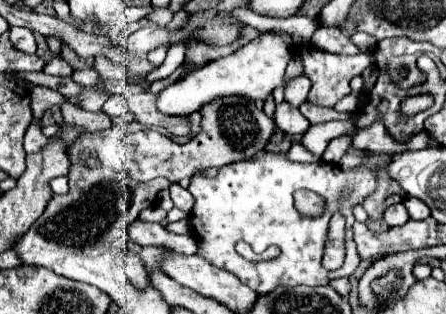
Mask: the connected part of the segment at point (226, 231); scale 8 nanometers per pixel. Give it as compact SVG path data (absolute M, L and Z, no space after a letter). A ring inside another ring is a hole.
M265 153L265 157L257 159L257 161L241 161L241 163L233 163L233 165L225 165L221 167L219 175L213 179L201 177L199 173L193 175L193 181L189 185L189 193L195 197L195 211L191 213L191 225L193 225L193 235L197 237L197 245L199 245L199 255L205 257L211 265L225 269L233 275L237 275L245 285L249 285L255 293L269 293L273 291L277 285L327 285L331 279L335 277L349 277L357 265L359 265L359 257L357 257L357 247L353 241L353 213L351 207L355 203L363 203L363 199L373 191L375 187L375 177L369 169L361 167L361 169L353 169L353 171L343 171L339 165L333 163L293 163L287 161L285 157L277 155L277 153ZM297 189L309 189L319 193L321 197L327 199L327 207L325 213L321 217L301 217L297 213L297 209L293 207L293 193ZM333 213L341 213L347 221L347 233L345 233L345 247L347 247L347 257L341 269L337 271L327 271L321 265L321 257L323 257L323 245L325 245L325 237L327 237L327 225ZM239 241L249 243L251 247L255 247L255 251L263 251L269 245L277 245L281 249L281 255L277 259L271 261L261 261L261 263L251 263L247 259L243 259L237 251L235 245Z

